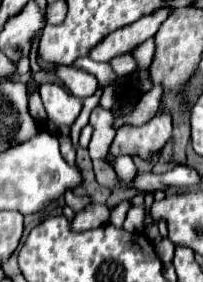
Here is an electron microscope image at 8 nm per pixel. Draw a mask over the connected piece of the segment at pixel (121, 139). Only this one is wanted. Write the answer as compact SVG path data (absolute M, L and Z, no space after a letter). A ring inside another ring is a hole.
M158 111L158 115L142 127L120 127L106 153L106 161L116 155L140 155L142 159L148 159L152 153L158 153L166 145L170 135L170 115Z

